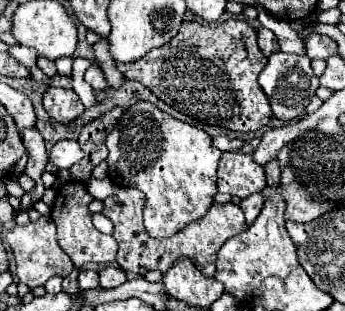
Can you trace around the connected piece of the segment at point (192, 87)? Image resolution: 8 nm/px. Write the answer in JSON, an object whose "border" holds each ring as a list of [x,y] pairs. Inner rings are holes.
{"border":[[[229,19],[217,27],[183,21],[177,37],[167,45],[153,49],[135,63],[117,63],[117,69],[125,79],[143,83],[157,99],[195,121],[249,133],[271,119],[269,99],[257,83],[267,59],[261,55],[255,35],[257,31],[243,19]]]}

